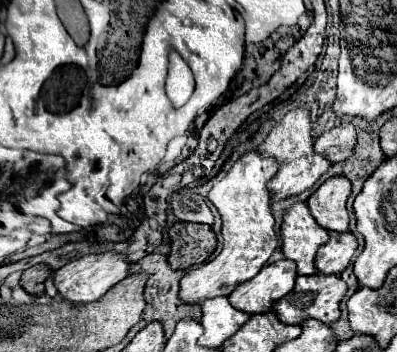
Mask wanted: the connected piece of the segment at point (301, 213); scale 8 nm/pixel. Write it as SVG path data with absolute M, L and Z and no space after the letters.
M298 201L286 209L280 237L284 257L296 261L298 275L314 275L314 257L316 251L328 241L328 231L316 223L304 201Z

